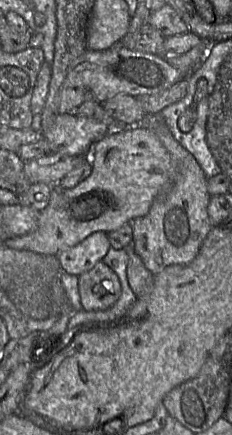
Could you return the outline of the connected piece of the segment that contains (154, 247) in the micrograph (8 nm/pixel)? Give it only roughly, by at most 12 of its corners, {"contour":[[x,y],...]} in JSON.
{"contour":[[164,119],[172,182],[129,222],[132,245],[157,274],[198,254],[212,224],[207,176]]}

